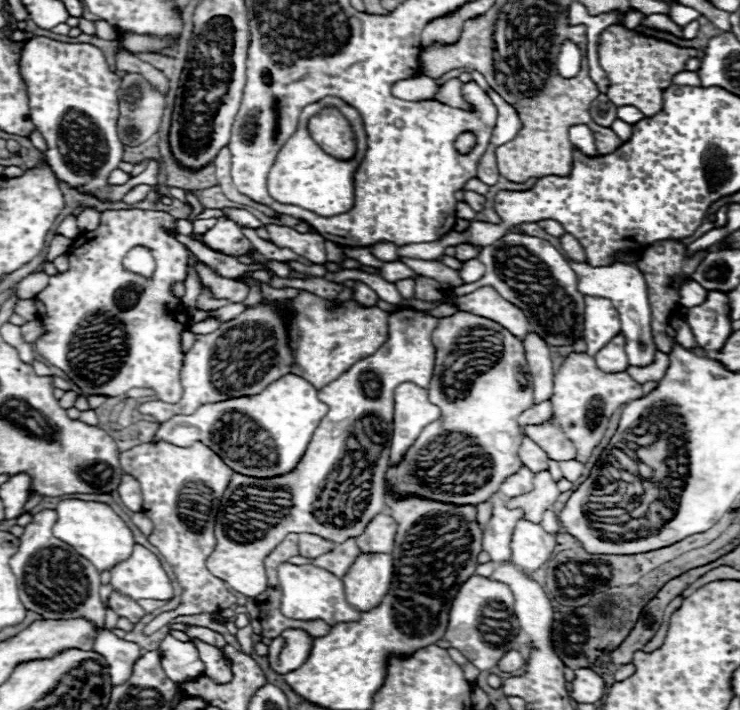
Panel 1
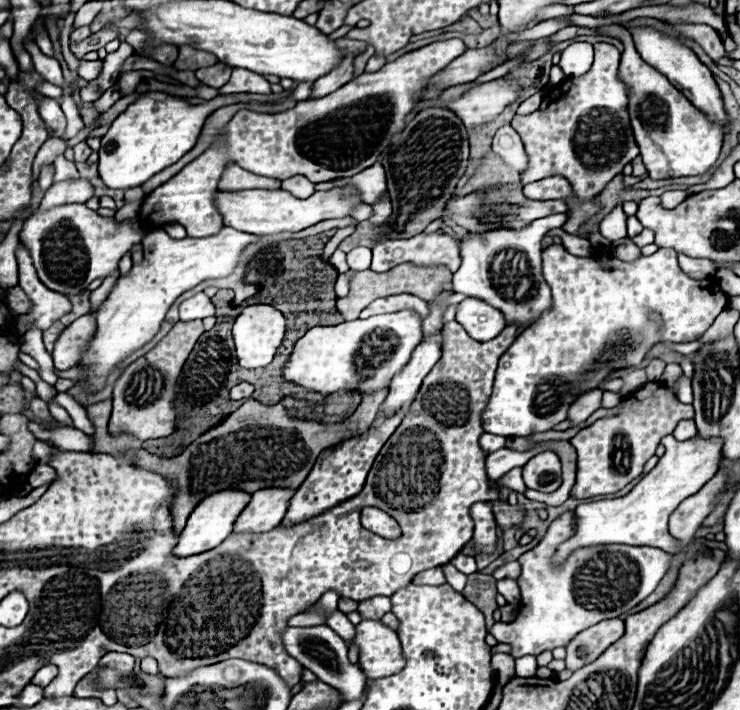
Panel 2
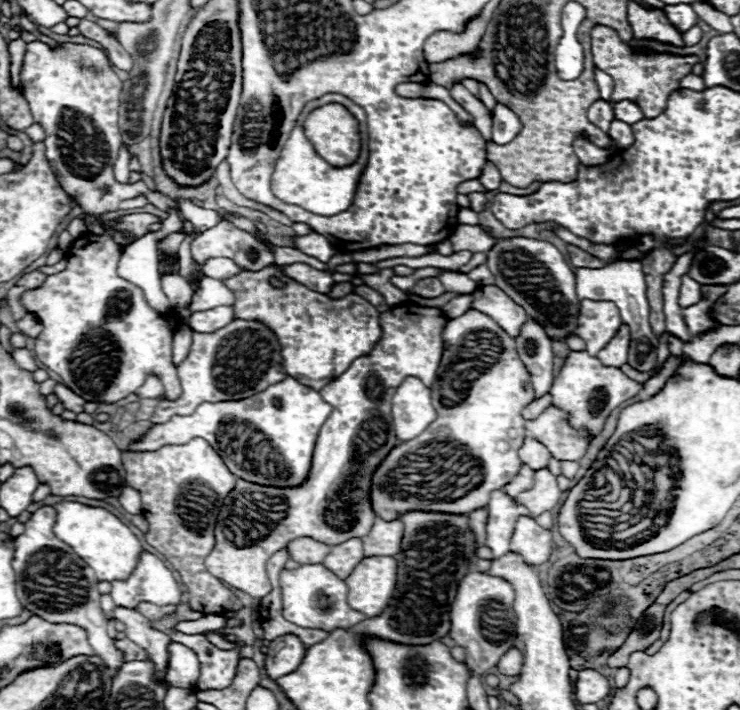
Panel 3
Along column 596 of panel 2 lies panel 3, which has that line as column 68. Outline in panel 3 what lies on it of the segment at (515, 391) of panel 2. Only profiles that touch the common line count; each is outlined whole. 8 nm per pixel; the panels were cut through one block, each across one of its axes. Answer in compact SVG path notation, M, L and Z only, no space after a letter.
M144 212L122 216L118 220L104 220L104 234L84 232L78 240L74 240L74 244L68 250L66 270L48 276L40 288L26 292L22 298L24 308L28 312L34 312L44 324L44 330L34 346L36 360L40 360L52 372L56 372L64 380L64 384L72 392L82 396L86 402L118 402L134 394L144 384L148 374L156 374L162 380L166 400L176 400L176 396L182 394L178 368L172 362L172 336L178 326L176 314L156 312L154 308L150 308L144 300L144 292L128 280L120 278L116 270L124 246L114 240L114 234L128 230L132 238L138 240L150 234L150 226L158 220L158 216Z

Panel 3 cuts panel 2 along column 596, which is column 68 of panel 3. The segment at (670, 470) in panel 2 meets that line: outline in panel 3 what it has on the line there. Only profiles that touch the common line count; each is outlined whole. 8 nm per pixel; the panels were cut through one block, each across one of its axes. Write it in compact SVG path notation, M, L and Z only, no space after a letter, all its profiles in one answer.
M58 502L56 506L56 524L54 534L74 548L74 552L86 560L90 568L94 568L98 580L122 580L136 566L138 552L142 550L138 538L132 530L120 522L118 516L108 512L106 508L94 508L80 502Z

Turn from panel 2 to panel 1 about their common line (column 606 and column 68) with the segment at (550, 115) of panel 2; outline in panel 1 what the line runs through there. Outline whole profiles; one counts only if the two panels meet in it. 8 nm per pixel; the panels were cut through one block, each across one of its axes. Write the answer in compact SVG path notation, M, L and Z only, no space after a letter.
M36 36L36 38L28 40L24 50L22 50L20 74L22 74L22 78L28 86L30 118L34 120L36 130L44 136L44 140L48 144L46 160L56 160L56 176L60 180L64 180L66 184L70 184L74 188L94 192L96 196L112 200L112 202L122 200L132 186L138 186L138 184L154 186L154 184L158 184L158 170L160 170L158 160L150 162L146 176L134 176L132 182L126 182L122 186L108 186L106 184L108 174L116 168L116 160L122 160L122 152L124 152L124 144L120 142L118 130L116 130L116 120L118 120L116 90L120 88L122 80L120 80L118 74L114 74L108 68L102 52L96 46L92 46L92 44L64 44L64 42L56 42L56 40L50 40L50 38Z

